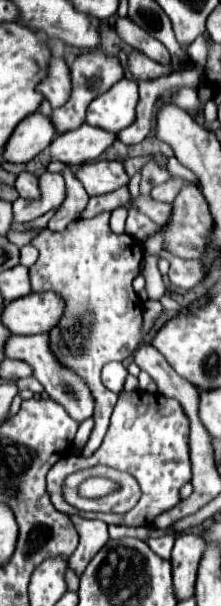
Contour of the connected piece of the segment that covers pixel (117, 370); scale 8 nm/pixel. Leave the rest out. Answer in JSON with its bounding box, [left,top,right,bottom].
[102,363,128,393]

